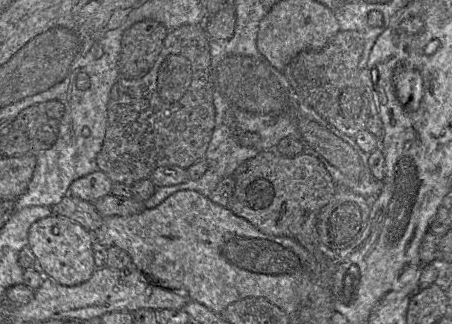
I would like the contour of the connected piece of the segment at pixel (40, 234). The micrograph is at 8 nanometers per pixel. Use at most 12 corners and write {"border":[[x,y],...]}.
{"border":[[51,214],[28,246],[37,270],[64,286],[95,272],[94,234]]}

